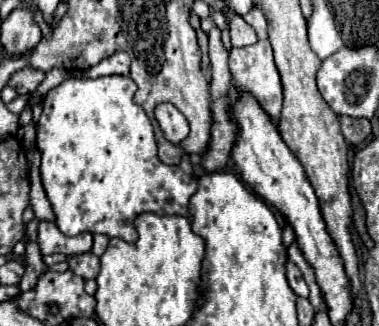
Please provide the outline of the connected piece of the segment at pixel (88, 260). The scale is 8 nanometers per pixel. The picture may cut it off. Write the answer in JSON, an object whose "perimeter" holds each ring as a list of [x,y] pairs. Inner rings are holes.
{"perimeter":[[[90,251],[80,253],[80,255],[72,255],[68,259],[68,265],[82,279],[96,279],[96,273],[100,271],[100,259]]]}

